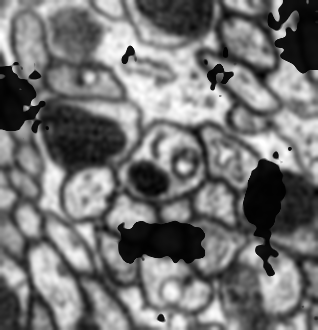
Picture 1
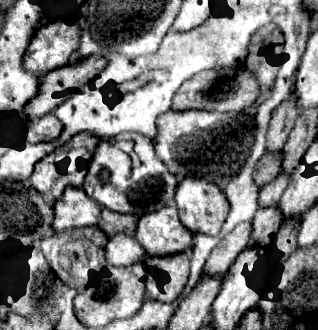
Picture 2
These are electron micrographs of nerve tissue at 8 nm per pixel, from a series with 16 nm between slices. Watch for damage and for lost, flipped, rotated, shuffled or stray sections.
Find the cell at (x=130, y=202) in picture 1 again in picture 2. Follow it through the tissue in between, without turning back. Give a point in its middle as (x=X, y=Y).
(x=159, y=233)

